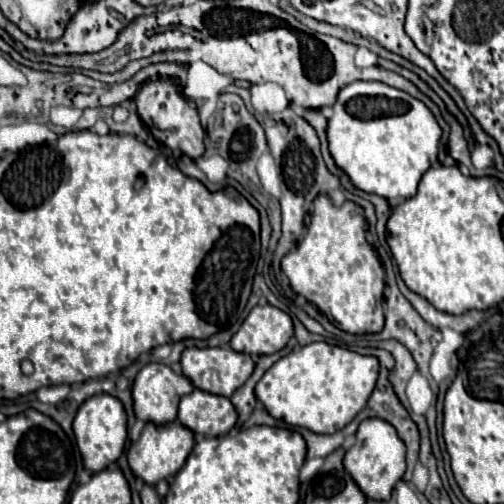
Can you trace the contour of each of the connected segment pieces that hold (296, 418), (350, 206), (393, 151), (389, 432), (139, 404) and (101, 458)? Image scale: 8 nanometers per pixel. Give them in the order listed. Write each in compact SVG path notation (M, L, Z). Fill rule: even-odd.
M313 342L279 358L257 382L255 394L265 404L267 412L273 418L285 420L291 426L309 428L311 432L317 434L333 434L343 426L347 426L349 420L353 420L363 410L377 384L377 376L379 376L379 360L375 356L363 356L327 342Z
M327 194L317 196L313 200L313 212L311 212L311 224L307 226L307 232L303 240L293 248L293 252L285 254L281 260L281 270L289 278L291 288L305 296L309 302L313 302L337 328L351 332L351 334L367 334L367 332L379 332L383 328L383 276L385 270L375 256L373 248L369 246L367 238L367 220L363 214L363 208L357 206L351 200L345 200L339 208L333 204L333 200Z
M353 82L341 90L335 106L333 116L329 118L327 138L329 150L341 170L345 170L351 182L369 192L379 194L387 200L391 198L411 198L417 194L417 186L421 176L427 168L437 160L439 154L439 140L443 136L441 126L437 124L433 112L411 94L387 86L383 82Z
M367 418L359 424L357 442L345 452L343 464L367 498L389 500L395 484L405 474L405 444L397 436L397 430L381 418Z
M151 362L145 368L139 370L135 384L133 384L133 408L135 408L135 416L143 422L155 422L155 424L165 424L165 422L173 422L177 418L177 410L179 410L179 400L193 392L193 384L187 376L173 372L167 364L161 362Z
M95 394L81 404L73 420L73 430L75 430L75 440L83 456L85 468L99 472L109 464L117 462L117 458L123 454L123 448L127 442L127 412L119 398L111 394Z

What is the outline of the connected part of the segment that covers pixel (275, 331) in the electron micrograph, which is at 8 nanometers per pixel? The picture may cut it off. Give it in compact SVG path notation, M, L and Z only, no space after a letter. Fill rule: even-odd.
M265 304L255 306L237 334L231 338L231 348L245 354L279 352L293 336L293 320L287 312Z

